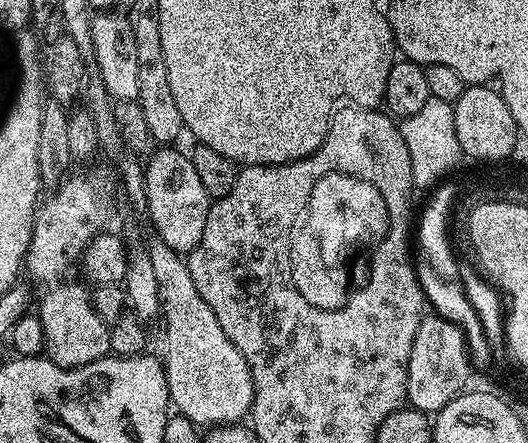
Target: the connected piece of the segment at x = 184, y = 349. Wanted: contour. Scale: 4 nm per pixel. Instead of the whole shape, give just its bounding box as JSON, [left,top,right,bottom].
[146,239,254,427]

